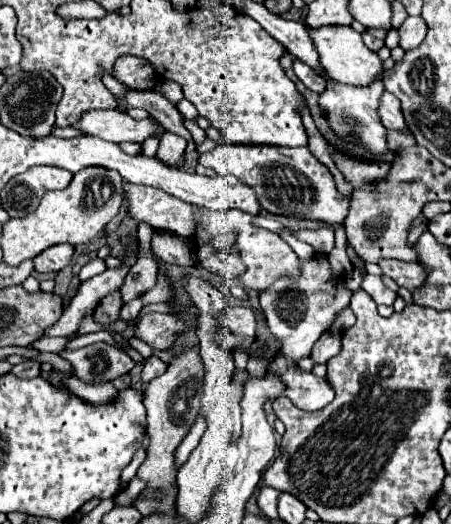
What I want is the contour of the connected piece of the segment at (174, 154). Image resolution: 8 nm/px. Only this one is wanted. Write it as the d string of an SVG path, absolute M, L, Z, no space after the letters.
M165 133L159 141L159 149L157 149L157 159L163 161L165 165L171 167L181 167L183 163L183 155L185 155L185 145L187 141L175 133Z

